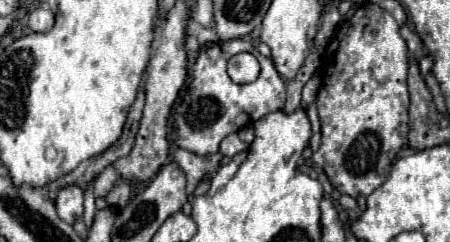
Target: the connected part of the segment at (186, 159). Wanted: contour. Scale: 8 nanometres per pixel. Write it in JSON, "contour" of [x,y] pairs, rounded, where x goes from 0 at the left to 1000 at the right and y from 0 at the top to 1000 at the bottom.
{"contour":[[[393,616],[384,632],[384,665],[411,707],[411,731],[416,731],[416,781],[411,789],[420,806],[433,789],[433,773],[442,764],[442,748],[456,723],[469,723],[469,715],[482,715],[487,707],[491,657],[496,657],[491,632],[478,632],[469,649],[424,640],[424,624],[407,624],[407,616]]]}

